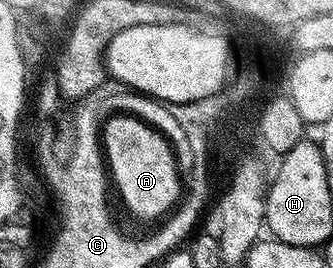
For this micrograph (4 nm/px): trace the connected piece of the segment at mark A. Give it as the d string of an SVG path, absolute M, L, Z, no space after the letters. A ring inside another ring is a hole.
M110 116L101 129L101 149L114 192L119 192L124 207L133 216L143 221L162 218L180 200L179 167L171 144L160 130L151 128L138 116Z

